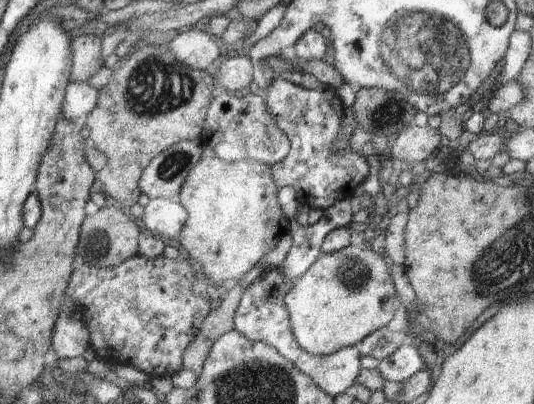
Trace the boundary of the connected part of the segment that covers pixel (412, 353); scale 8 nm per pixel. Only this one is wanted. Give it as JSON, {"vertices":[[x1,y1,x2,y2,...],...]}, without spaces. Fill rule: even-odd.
{"vertices":[[415,342,401,345,392,355,379,360,378,371,385,382,405,382,420,370,425,369]]}

